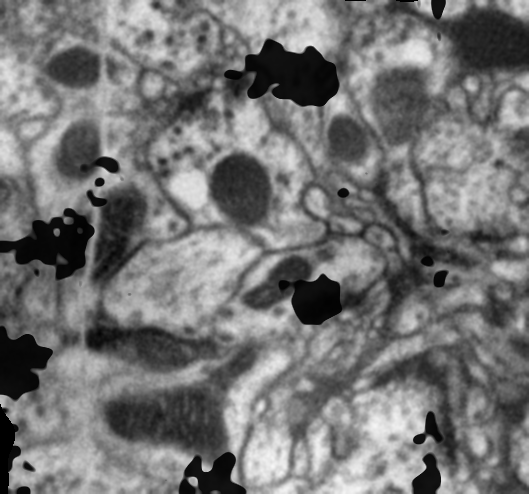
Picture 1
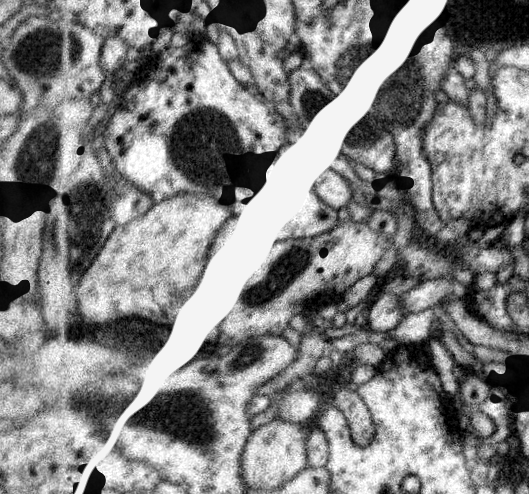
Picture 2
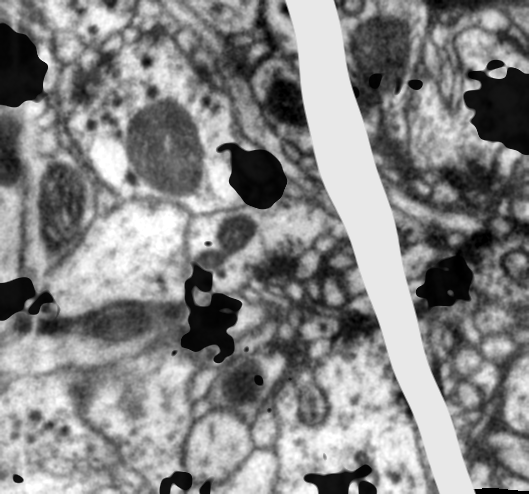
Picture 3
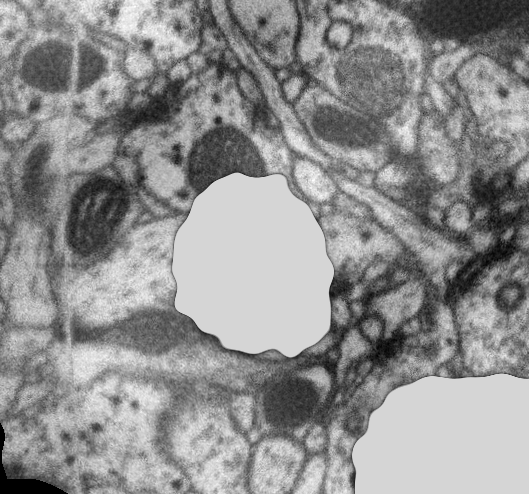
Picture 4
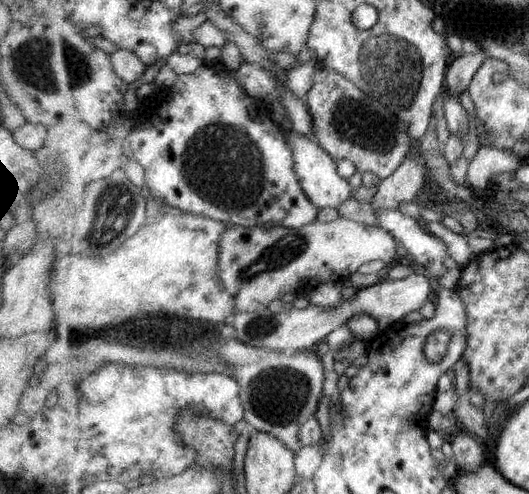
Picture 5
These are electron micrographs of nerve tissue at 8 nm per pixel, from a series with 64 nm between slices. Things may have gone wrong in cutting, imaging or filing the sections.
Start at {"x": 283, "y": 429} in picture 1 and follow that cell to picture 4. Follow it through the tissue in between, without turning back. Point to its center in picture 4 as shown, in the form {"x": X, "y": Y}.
{"x": 277, "y": 465}

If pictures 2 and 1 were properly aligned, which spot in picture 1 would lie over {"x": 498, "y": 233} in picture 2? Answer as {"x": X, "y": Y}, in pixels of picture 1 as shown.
{"x": 505, "y": 245}

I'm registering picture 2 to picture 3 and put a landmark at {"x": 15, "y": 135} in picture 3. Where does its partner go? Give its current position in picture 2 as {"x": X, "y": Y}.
{"x": 51, "y": 151}

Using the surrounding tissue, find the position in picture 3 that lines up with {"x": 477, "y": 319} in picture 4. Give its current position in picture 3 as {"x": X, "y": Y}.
{"x": 487, "y": 285}

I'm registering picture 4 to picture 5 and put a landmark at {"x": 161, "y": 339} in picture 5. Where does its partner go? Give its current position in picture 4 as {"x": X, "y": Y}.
{"x": 160, "y": 335}

